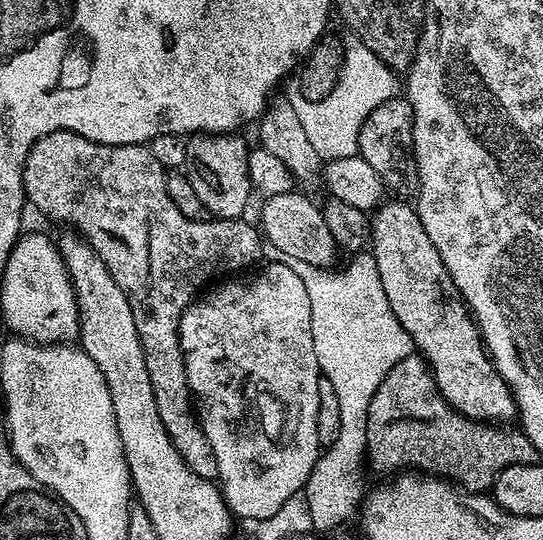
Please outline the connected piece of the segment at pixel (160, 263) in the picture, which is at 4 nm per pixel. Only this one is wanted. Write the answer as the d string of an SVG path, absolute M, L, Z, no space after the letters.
M53 132L31 146L24 162L22 192L44 215L73 229L96 250L100 262L108 266L108 274L116 278L116 286L124 290L124 298L128 298L128 306L132 306L132 318L136 318L136 330L148 362L148 378L156 396L156 410L160 413L160 422L164 422L164 430L168 430L168 438L172 438L172 446L176 446L180 458L184 458L200 478L217 481L216 454L212 454L212 446L208 446L190 395L178 327L184 310L207 287L205 284L213 276L222 276L225 272L241 273L238 272L241 268L248 267L261 254L264 240L259 229L245 224L242 218L190 220L180 214L176 202L172 202L168 194L167 175L167 169L152 158L147 145L101 144L75 132Z

